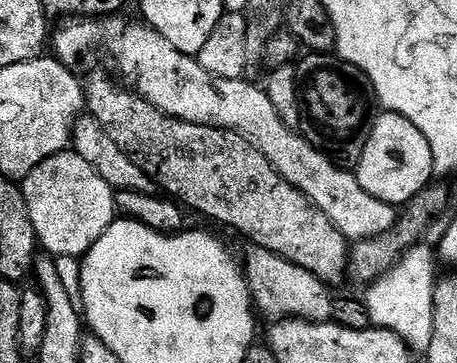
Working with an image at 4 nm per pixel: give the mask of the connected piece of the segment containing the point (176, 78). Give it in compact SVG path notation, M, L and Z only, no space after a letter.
M123 17L64 22L60 26L63 28L53 35L54 58L75 69L83 55L91 55L96 51L128 88L170 119L202 127L216 127L240 135L252 143L266 157L271 168L290 187L298 189L348 241L376 239L394 229L396 208L365 193L354 170L340 169L323 152L311 146L302 134L287 127L281 117L277 117L277 109L273 109L273 101L269 101L262 86L254 87L247 83L246 78L226 79L205 73L196 56L182 55L173 49L173 45L169 45L169 41L165 41L165 37L139 23L126 23Z

